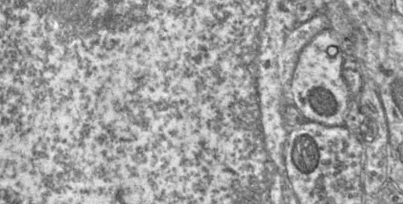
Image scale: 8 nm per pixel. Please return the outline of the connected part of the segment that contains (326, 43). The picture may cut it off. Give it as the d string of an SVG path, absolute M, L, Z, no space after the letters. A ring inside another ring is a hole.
M331 29L318 33L299 54L291 78L291 102L307 121L326 126L344 126L345 114L352 96L342 76L345 54Z

